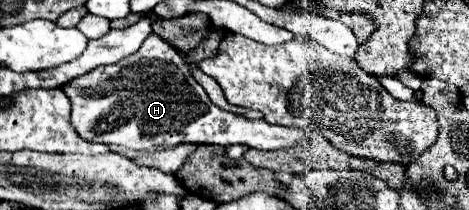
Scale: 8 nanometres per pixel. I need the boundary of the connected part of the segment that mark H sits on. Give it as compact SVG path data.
M150 34L142 44L142 48L132 56L110 66L98 66L92 72L64 84L62 90L72 100L70 120L78 136L88 142L100 142L106 146L124 146L132 150L156 150L156 148L170 148L178 144L220 144L220 146L246 144L258 150L278 150L278 148L290 148L296 142L304 140L306 136L306 130L302 128L284 128L284 126L268 124L266 120L248 120L244 116L214 106L208 94L204 92L204 88L192 78L182 56L156 34Z

